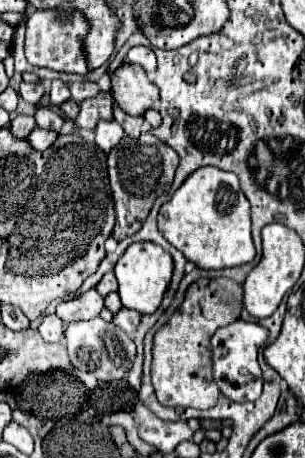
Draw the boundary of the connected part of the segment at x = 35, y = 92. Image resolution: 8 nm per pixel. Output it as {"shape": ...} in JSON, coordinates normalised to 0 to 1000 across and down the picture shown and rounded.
{"shape":[[[66,181],[66,212],[105,229],[118,229],[131,221],[131,212],[144,207],[144,186],[138,181]]]}

